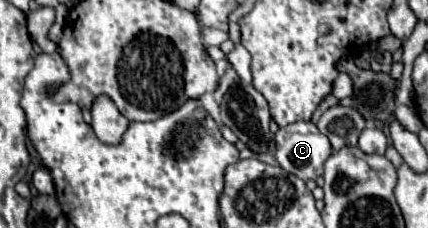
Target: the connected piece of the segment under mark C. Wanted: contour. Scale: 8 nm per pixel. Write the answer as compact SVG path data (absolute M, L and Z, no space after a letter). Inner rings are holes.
M299 121L281 127L275 133L279 165L299 179L317 179L323 175L323 165L331 155L331 143L311 121Z

